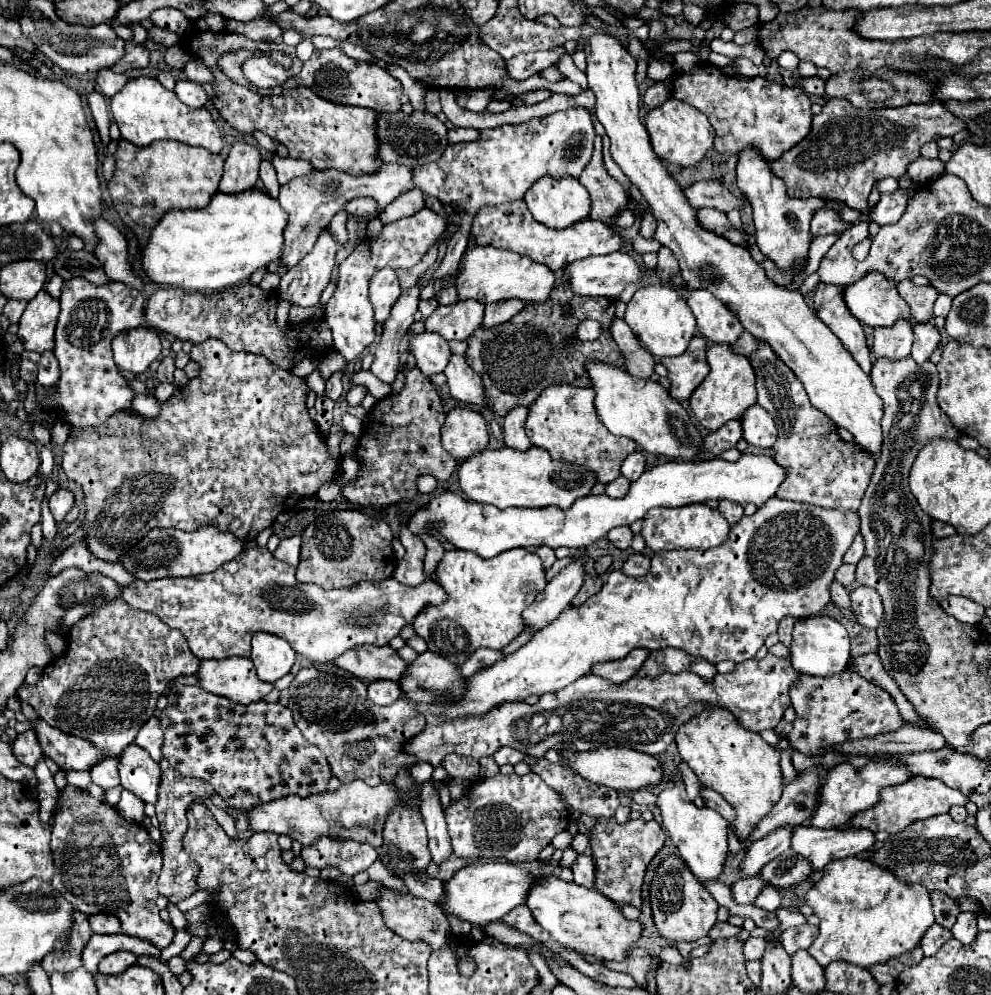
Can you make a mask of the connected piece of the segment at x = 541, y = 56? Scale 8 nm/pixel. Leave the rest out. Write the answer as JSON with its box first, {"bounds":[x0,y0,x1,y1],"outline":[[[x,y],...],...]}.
{"bounds":[506,46,566,80],"outline":[[[564,46],[552,48],[550,52],[518,54],[518,56],[510,58],[510,60],[506,62],[506,68],[508,68],[508,74],[510,74],[514,80],[526,80],[526,78],[530,78],[532,74],[538,74],[538,72],[544,70],[544,68],[556,66],[564,54],[566,54],[566,48],[564,48]]]}

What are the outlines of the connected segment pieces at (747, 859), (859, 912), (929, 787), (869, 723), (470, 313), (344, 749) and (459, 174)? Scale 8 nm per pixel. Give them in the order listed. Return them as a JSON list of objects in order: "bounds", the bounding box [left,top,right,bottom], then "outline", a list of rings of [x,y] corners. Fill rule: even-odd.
[{"bounds":[740,826,792,878],"outline":[[[784,826],[778,828],[776,832],[768,834],[766,838],[754,842],[746,852],[744,858],[740,862],[740,878],[750,878],[760,874],[760,870],[774,860],[776,856],[780,856],[782,852],[786,852],[790,848],[790,836],[792,836],[792,826]]]},{"bounds":[804,856,934,970],"outline":[[[854,856],[830,862],[824,868],[822,880],[806,892],[804,904],[808,904],[820,918],[820,934],[808,948],[808,954],[822,968],[834,960],[844,960],[866,970],[874,964],[886,964],[888,960],[914,950],[920,944],[926,930],[934,924],[930,894],[924,886],[906,886],[900,880],[896,880],[896,876],[888,870]]]},{"bounds":[850,776,968,834],"outline":[[[912,776],[904,784],[882,788],[878,804],[874,804],[874,808],[856,812],[850,818],[850,826],[852,828],[868,828],[872,832],[890,832],[890,834],[894,834],[894,832],[902,832],[906,826],[910,826],[916,820],[946,814],[950,810],[950,806],[956,806],[956,804],[964,806],[966,802],[968,802],[968,796],[964,796],[962,792],[946,786],[942,780]]]},{"bounds":[788,668,906,756],"outline":[[[852,668],[838,672],[838,676],[826,678],[802,674],[800,682],[790,690],[790,698],[796,710],[796,720],[792,732],[788,734],[788,740],[798,752],[806,756],[820,756],[830,746],[844,740],[894,732],[906,724],[892,696],[888,696],[888,692],[878,684],[862,678]]]},{"bounds":[426,300,484,340],"outline":[[[462,300],[450,306],[438,306],[426,320],[428,332],[438,332],[444,340],[468,340],[480,328],[484,306],[476,300]]]},{"bounds":[290,668,422,786],"outline":[[[316,668],[300,670],[290,684],[290,704],[294,722],[302,728],[304,738],[316,744],[328,758],[332,776],[340,782],[362,778],[374,786],[394,782],[400,770],[410,770],[418,764],[418,756],[406,752],[406,744],[422,732],[422,714],[406,718],[406,698],[398,698],[390,706],[378,706],[368,700],[366,686],[356,676],[336,676]]]},{"bounds":[414,108,594,214],"outline":[[[570,108],[564,112],[556,112],[544,118],[532,118],[526,124],[518,126],[500,126],[492,130],[482,130],[476,142],[460,142],[450,144],[440,160],[424,166],[414,166],[414,184],[426,194],[438,198],[442,204],[452,204],[458,212],[466,210],[476,214],[486,204],[504,204],[510,200],[524,198],[526,190],[540,178],[540,176],[580,176],[584,166],[590,162],[592,156],[592,142],[594,142],[594,122],[592,112],[588,108]]]}]

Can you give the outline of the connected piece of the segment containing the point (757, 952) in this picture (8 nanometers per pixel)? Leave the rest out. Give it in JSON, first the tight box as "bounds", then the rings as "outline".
{"bounds":[744,938,766,960],"outline":[[[748,938],[744,942],[746,960],[762,960],[762,952],[766,952],[766,938]]]}

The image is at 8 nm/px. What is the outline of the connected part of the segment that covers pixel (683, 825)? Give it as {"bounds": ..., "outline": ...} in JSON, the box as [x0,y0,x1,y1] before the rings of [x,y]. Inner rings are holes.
{"bounds":[658,765,728,882],"outline":[[[677,765],[673,767],[670,774],[666,774],[666,784],[664,790],[658,794],[658,810],[662,814],[662,826],[668,830],[674,846],[678,848],[680,856],[688,864],[688,868],[694,872],[694,876],[704,882],[704,880],[714,880],[722,872],[722,864],[726,860],[728,852],[728,822],[712,808],[696,808],[694,802],[686,796],[682,776],[677,770]]]}

